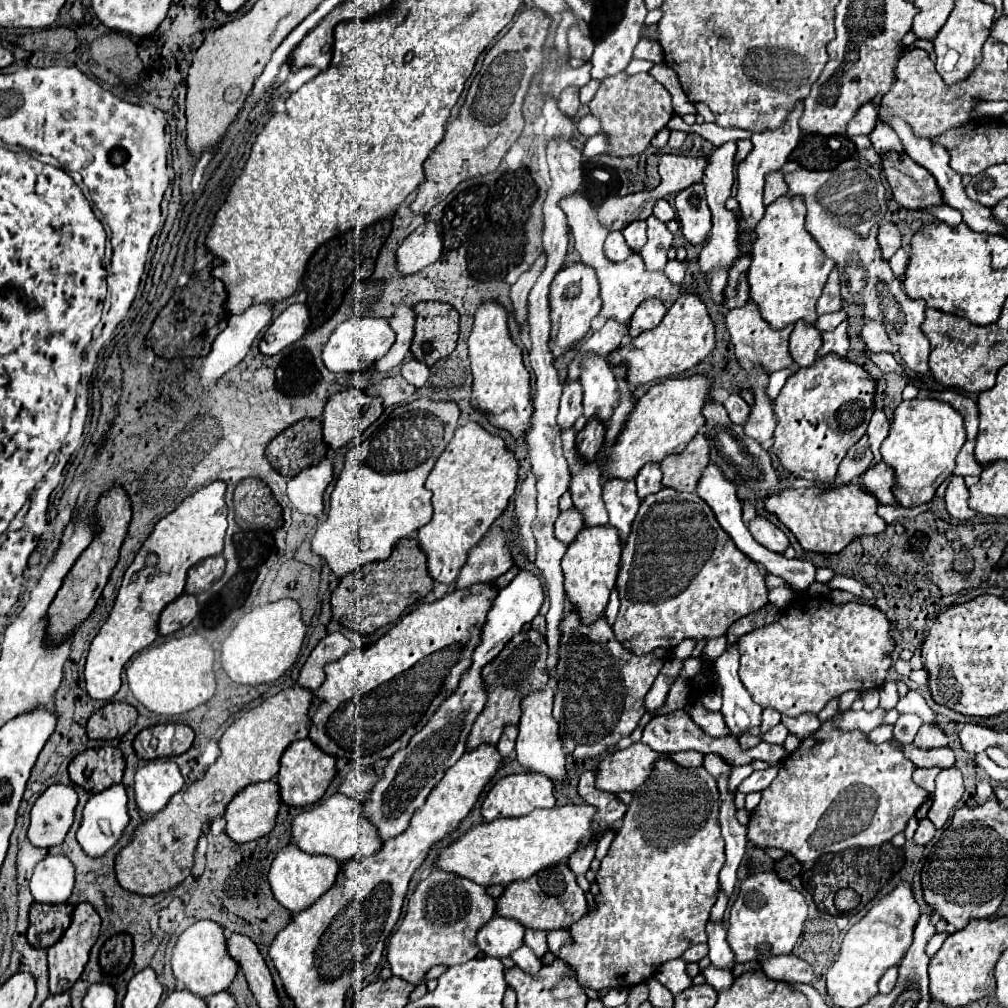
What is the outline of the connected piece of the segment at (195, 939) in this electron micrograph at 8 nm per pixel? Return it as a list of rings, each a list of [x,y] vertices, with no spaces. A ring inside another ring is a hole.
[[[197,921],[177,937],[175,949],[171,953],[171,969],[175,979],[181,981],[189,993],[207,999],[219,991],[229,989],[239,969],[239,963],[235,963],[235,959],[231,959],[227,953],[227,943],[221,925],[213,921]]]

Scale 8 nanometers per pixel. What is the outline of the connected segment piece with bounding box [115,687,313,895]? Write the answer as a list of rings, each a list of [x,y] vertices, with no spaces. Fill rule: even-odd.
[[[289,687],[239,717],[219,739],[221,755],[213,765],[209,765],[205,775],[181,789],[177,797],[167,803],[167,809],[143,821],[135,829],[133,839],[117,853],[117,883],[137,895],[157,895],[177,887],[177,879],[187,877],[189,869],[193,867],[193,853],[197,839],[203,835],[203,827],[213,823],[217,815],[223,815],[227,803],[243,787],[275,779],[283,749],[287,749],[293,741],[307,737],[311,725],[307,709],[311,707],[311,701],[311,691]],[[171,833],[179,833],[179,837],[171,837]]]

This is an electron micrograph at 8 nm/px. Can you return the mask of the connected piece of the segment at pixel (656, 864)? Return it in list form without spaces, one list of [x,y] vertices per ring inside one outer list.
[[[661,757],[655,761],[651,777],[633,791],[633,799],[629,803],[629,809],[625,813],[625,817],[621,819],[621,823],[617,825],[617,835],[609,847],[609,853],[603,857],[599,873],[597,873],[597,883],[601,887],[599,895],[595,897],[595,909],[589,911],[585,917],[581,917],[575,925],[569,927],[569,935],[571,935],[571,945],[563,945],[559,951],[559,959],[563,959],[569,965],[575,965],[577,969],[577,981],[579,985],[585,985],[593,991],[611,991],[615,987],[632,987],[639,985],[643,981],[647,981],[665,961],[669,959],[677,959],[681,957],[689,947],[697,945],[697,943],[705,943],[707,941],[707,933],[705,933],[705,925],[709,921],[709,911],[717,899],[717,891],[719,891],[719,871],[725,863],[725,853],[723,853],[723,837],[721,837],[721,829],[719,829],[719,791],[717,791],[717,781],[711,773],[707,773],[703,767],[699,769],[685,769],[681,765],[677,765],[675,761]]]

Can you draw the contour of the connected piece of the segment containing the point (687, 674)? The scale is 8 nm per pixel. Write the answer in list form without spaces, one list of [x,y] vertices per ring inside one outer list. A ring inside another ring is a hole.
[[[689,657],[683,661],[680,677],[692,679],[700,670],[700,660],[698,658]]]

